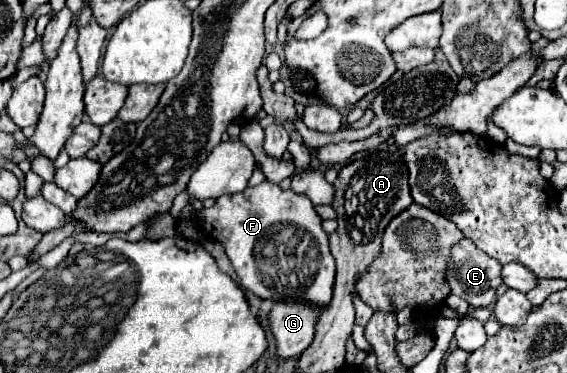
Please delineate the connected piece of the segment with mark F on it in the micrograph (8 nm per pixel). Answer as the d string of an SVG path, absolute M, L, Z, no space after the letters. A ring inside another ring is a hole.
M265 181L257 187L247 187L239 193L223 195L215 201L213 207L203 207L195 211L191 205L185 205L179 217L171 217L169 211L151 217L147 225L147 239L157 241L163 237L173 237L177 233L177 225L181 221L195 221L207 235L217 239L223 247L235 273L239 275L241 287L255 293L261 299L281 299L281 301L307 301L311 305L329 305L333 293L333 277L335 277L335 261L329 251L329 235L321 227L321 217L315 211L315 205L307 195L299 195L293 189L281 189L277 183Z

